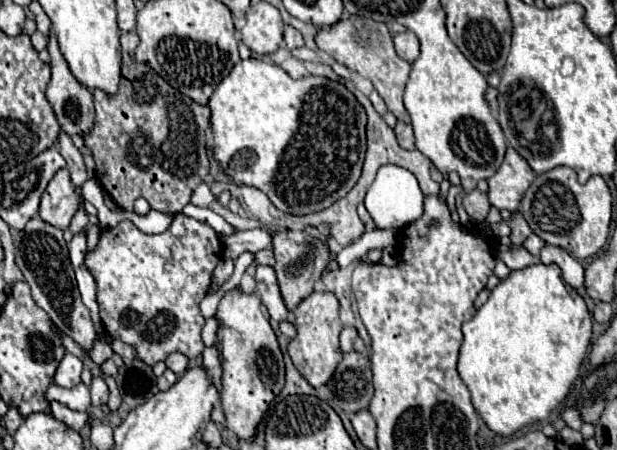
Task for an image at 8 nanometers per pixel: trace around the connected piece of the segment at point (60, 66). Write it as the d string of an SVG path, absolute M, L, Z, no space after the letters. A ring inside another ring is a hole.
M55 35L49 37L47 49L49 49L49 55L51 55L51 63L49 63L51 65L51 81L47 85L47 101L53 105L53 111L57 115L57 121L59 121L59 125L61 125L61 129L65 133L69 133L69 135L73 135L73 133L85 135L85 131L91 131L93 119L95 119L93 93L73 77L67 61L65 61L65 57L59 51L57 37Z

